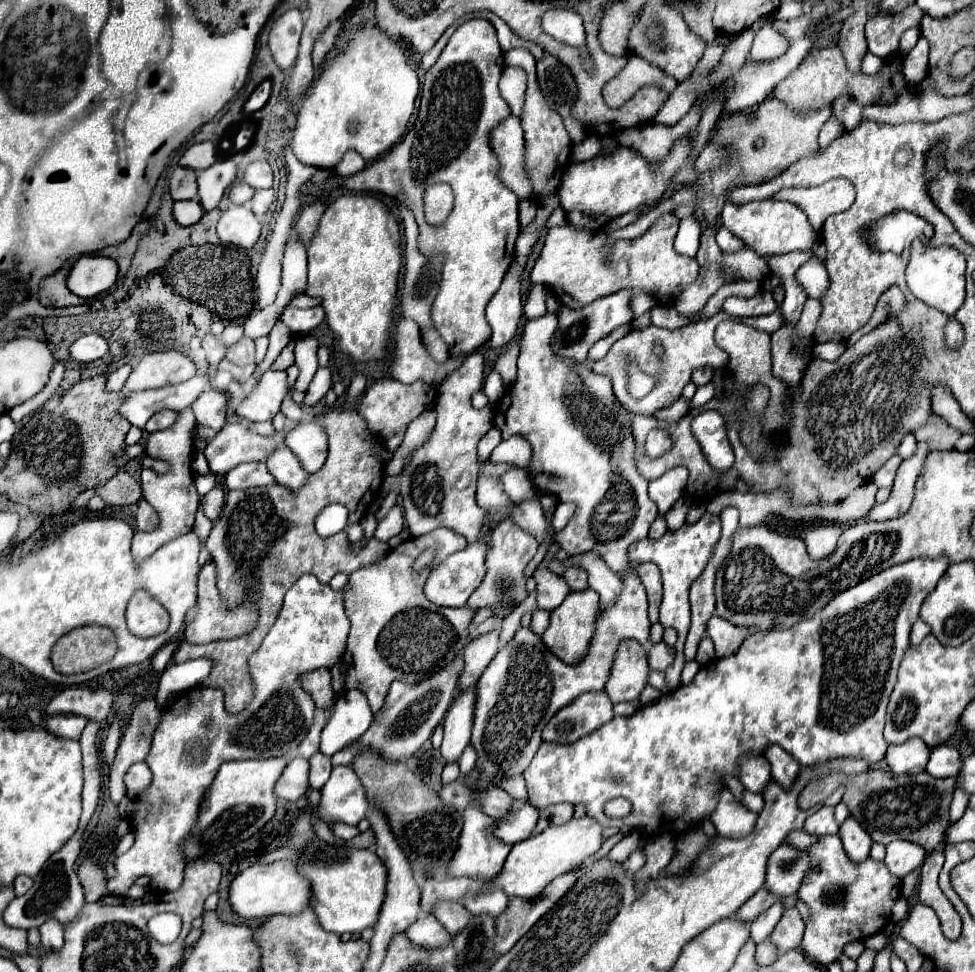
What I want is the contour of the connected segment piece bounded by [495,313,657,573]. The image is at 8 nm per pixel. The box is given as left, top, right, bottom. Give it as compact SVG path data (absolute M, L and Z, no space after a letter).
M555 313L527 319L517 361L517 381L497 403L495 427L503 433L503 439L519 433L531 443L533 457L527 465L527 473L539 493L553 493L559 501L575 501L575 515L563 531L555 533L557 543L569 551L569 555L597 551L611 571L623 573L627 567L627 547L633 541L647 537L649 525L657 517L657 505L647 495L647 479L643 479L635 467L631 415L617 403L611 391L611 381L603 375L595 375L591 363L573 363L571 359L553 355L549 341L555 327Z

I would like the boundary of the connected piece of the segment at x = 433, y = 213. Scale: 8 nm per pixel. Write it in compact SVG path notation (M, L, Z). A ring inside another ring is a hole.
M435 183L425 189L425 219L441 225L453 209L453 193L447 183Z

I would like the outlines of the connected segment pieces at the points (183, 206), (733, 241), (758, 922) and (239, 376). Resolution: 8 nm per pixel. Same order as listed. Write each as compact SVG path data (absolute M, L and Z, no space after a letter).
M179 201L179 203L173 205L173 217L179 225L189 227L203 217L203 209L195 201Z
M719 227L719 231L717 231L717 245L721 247L723 253L735 253L735 251L745 247L743 241L737 239L735 235L731 235L725 227Z
M775 903L771 909L767 909L767 913L761 913L753 923L751 923L751 939L755 941L755 945L763 943L765 939L769 939L769 935L773 933L775 925L779 923L783 913L781 903Z
M223 359L221 363L219 363L219 369L223 369L223 371L229 371L239 383L245 383L251 375L253 375L253 371L255 371L255 363L251 363L251 365L245 365L245 367L239 367L239 365L235 365L235 363L231 363L231 361L227 361L227 359Z

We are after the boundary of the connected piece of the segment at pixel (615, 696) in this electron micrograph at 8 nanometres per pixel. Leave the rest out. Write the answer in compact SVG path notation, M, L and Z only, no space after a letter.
M621 641L605 691L613 703L635 701L647 685L647 651L637 641Z

